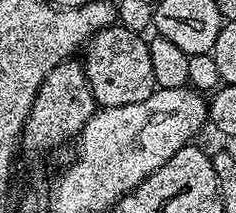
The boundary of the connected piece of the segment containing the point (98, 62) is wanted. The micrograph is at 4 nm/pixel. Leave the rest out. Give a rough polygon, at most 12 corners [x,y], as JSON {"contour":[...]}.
{"contour":[[119,24],[90,35],[99,107],[140,104],[156,87],[147,39]]}

